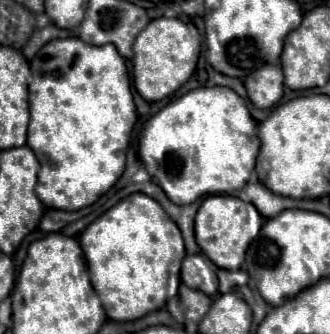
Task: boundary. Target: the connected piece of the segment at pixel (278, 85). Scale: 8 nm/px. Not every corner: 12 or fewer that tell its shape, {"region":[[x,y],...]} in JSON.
{"region":[[266,64],[246,78],[256,108],[272,108],[284,92],[280,66]]}

